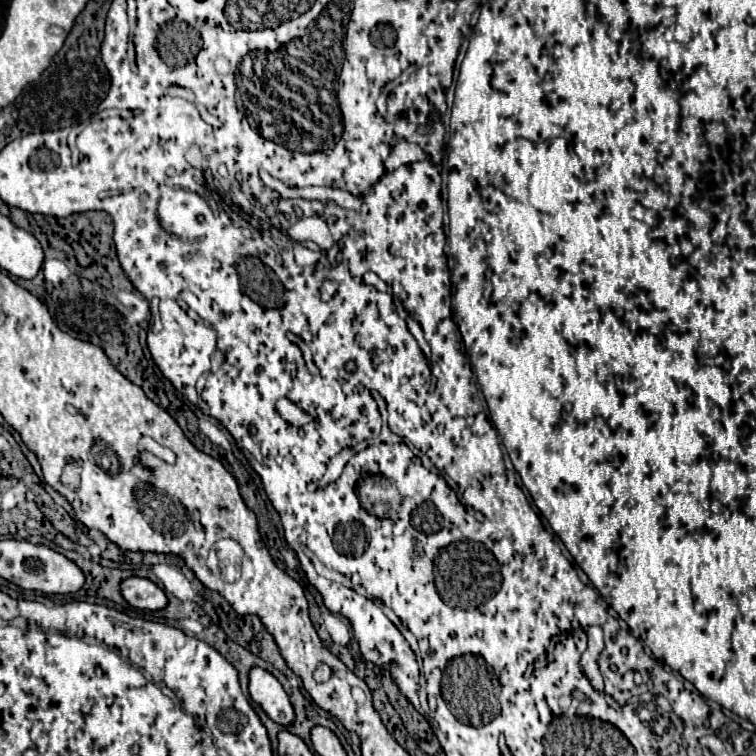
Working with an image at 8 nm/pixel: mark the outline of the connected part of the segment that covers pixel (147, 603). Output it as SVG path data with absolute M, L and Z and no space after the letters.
M128 577L122 583L122 595L136 609L160 611L168 605L166 593L156 583L142 577Z

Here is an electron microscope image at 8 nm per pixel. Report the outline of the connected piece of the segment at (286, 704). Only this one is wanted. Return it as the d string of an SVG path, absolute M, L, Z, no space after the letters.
M260 667L250 669L250 695L272 721L276 721L282 727L294 725L296 717L290 705L290 697L272 673Z

